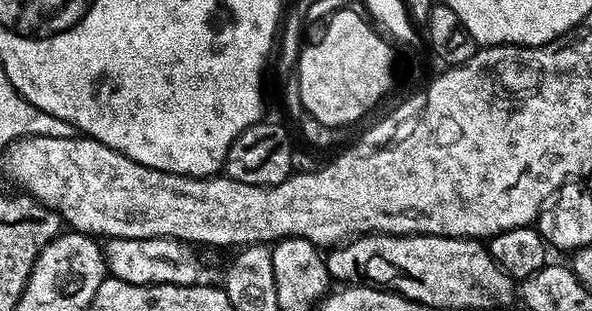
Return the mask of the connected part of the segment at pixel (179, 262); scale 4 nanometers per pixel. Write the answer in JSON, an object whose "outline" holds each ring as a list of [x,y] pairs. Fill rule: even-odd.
{"outline":[[[166,236],[158,238],[105,239],[102,244],[104,263],[115,279],[131,284],[194,284],[201,279],[197,249],[191,243]]]}

